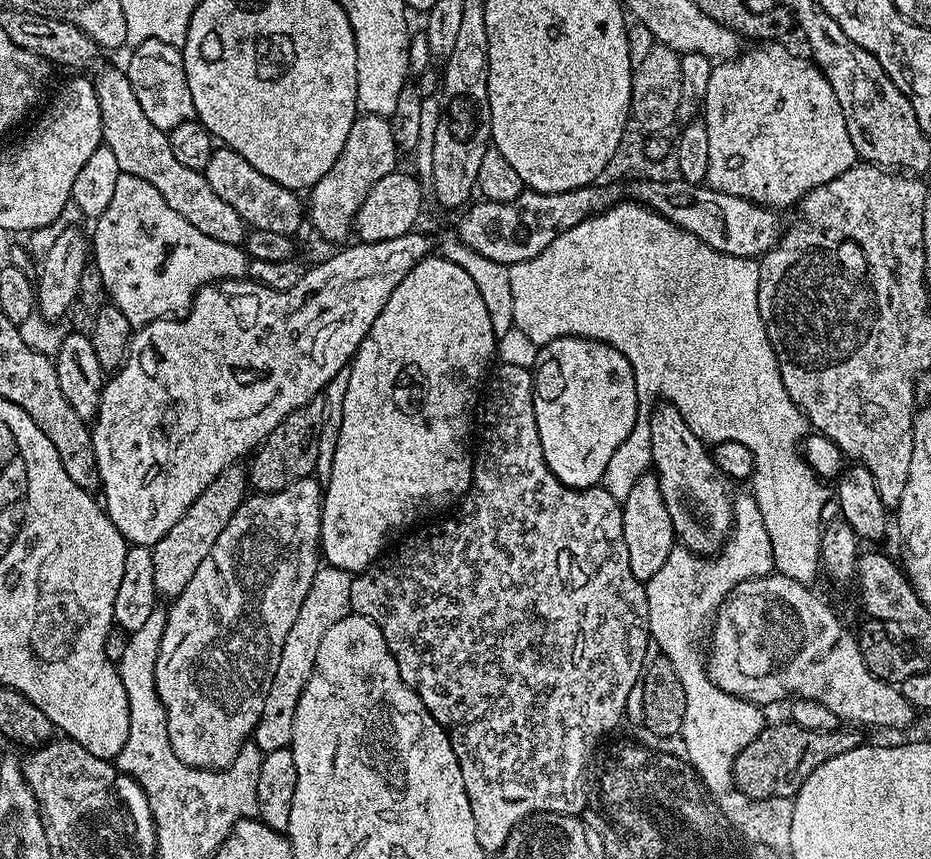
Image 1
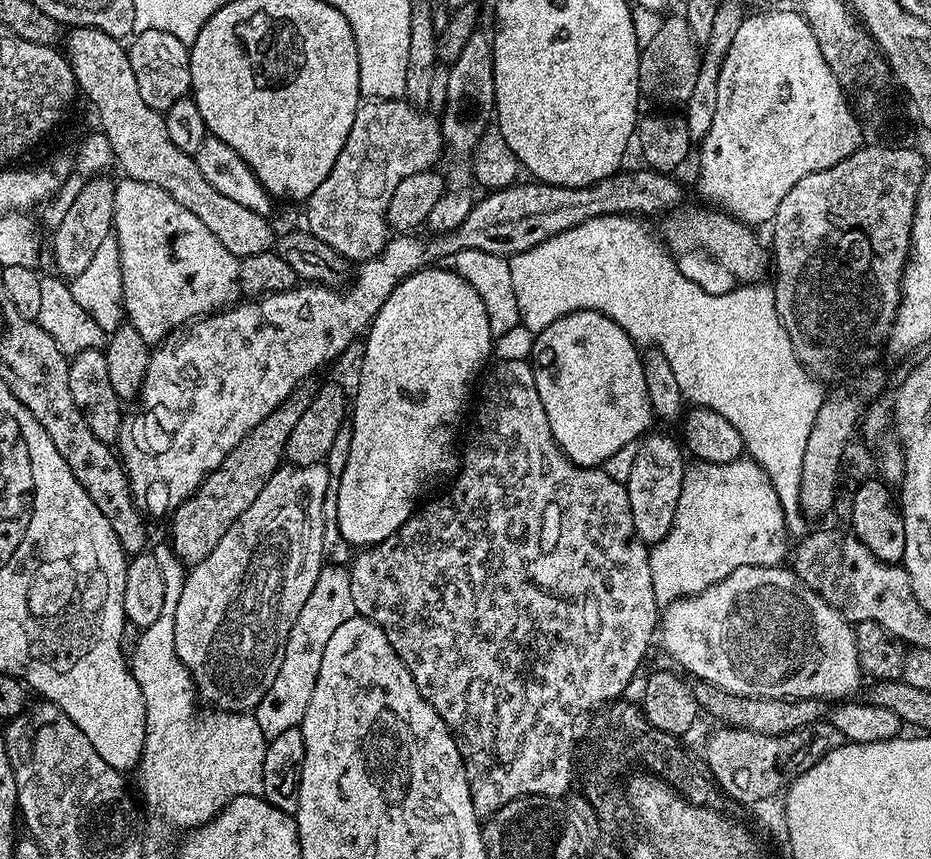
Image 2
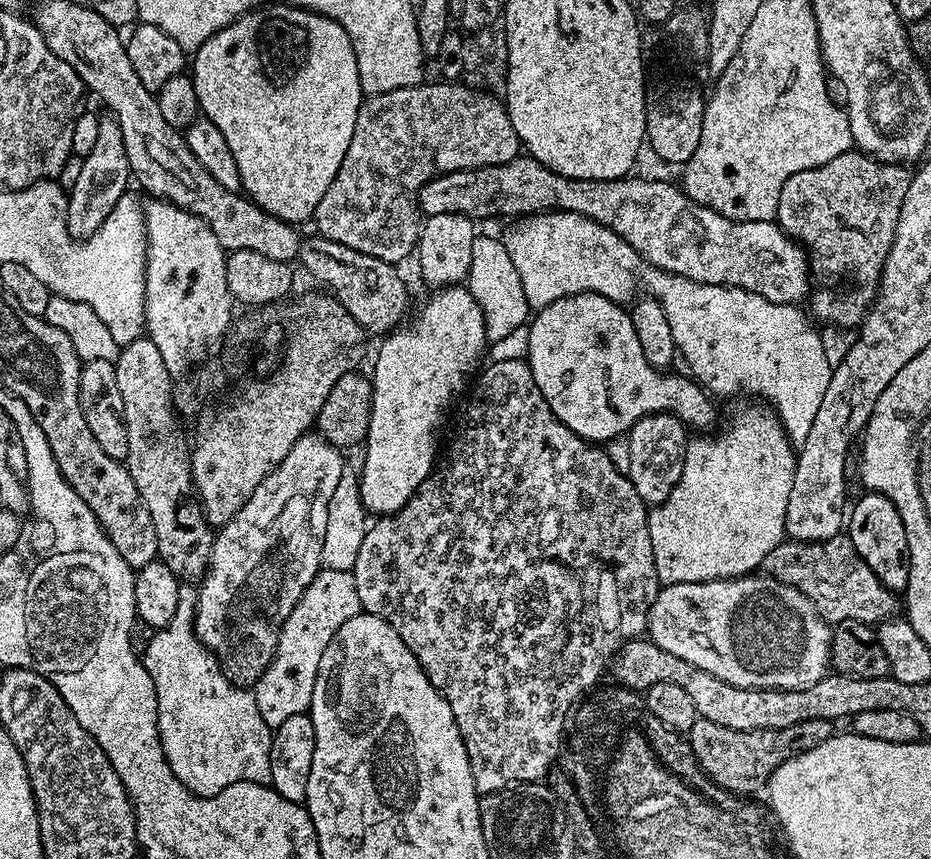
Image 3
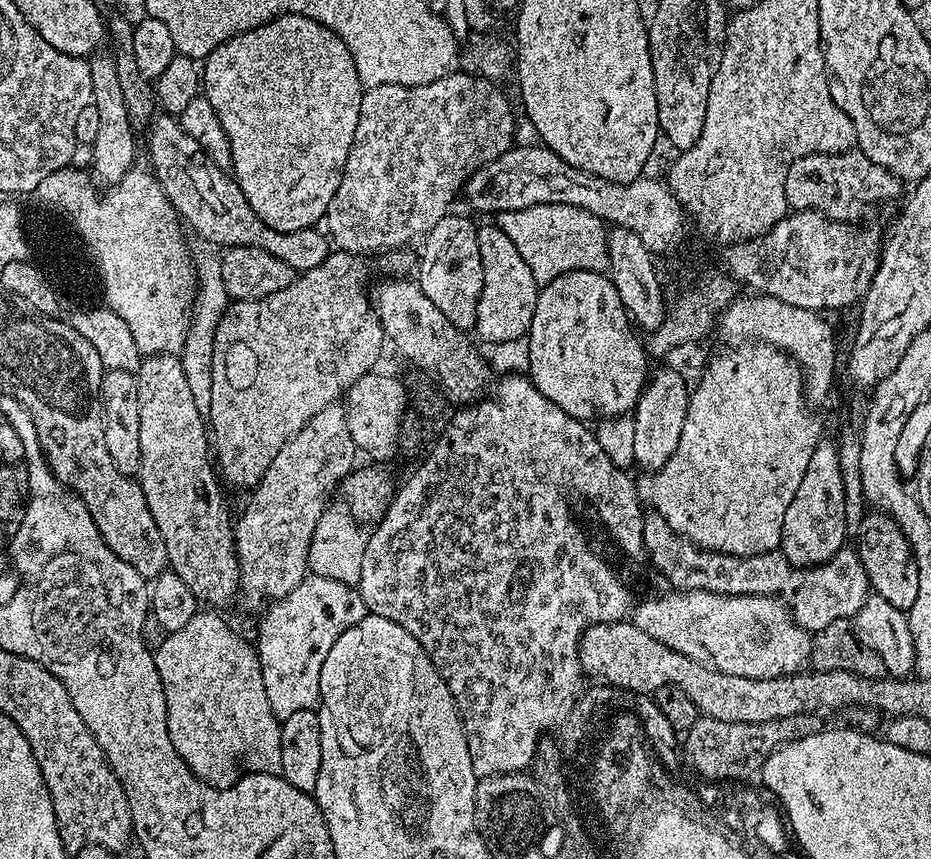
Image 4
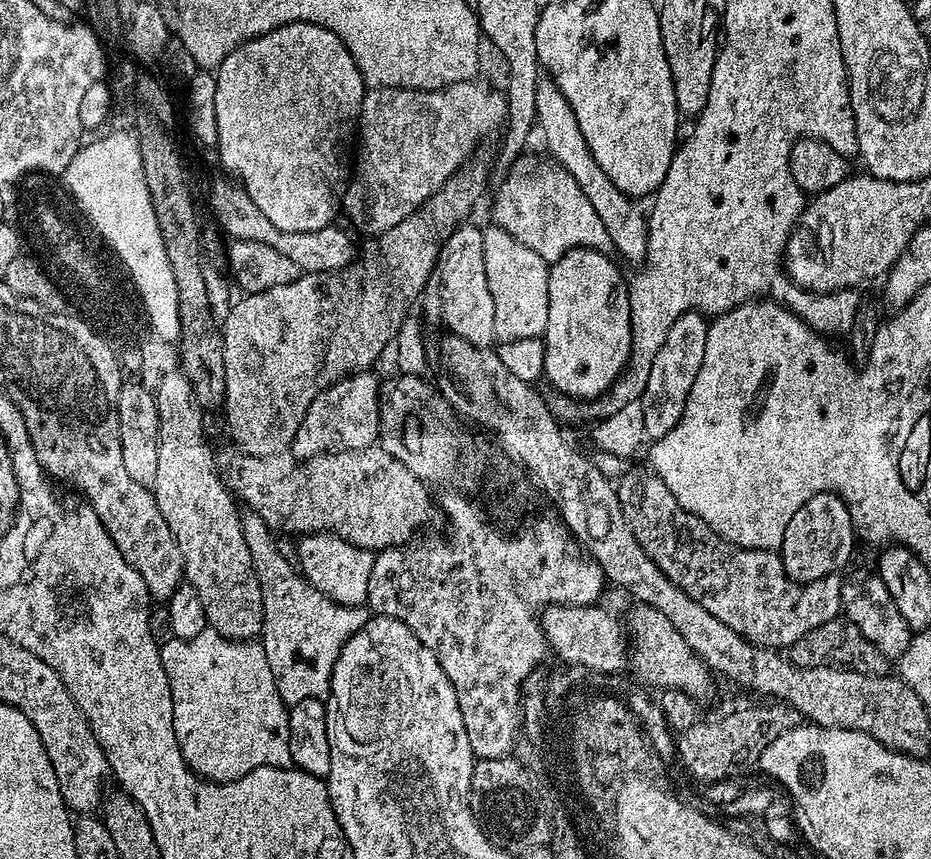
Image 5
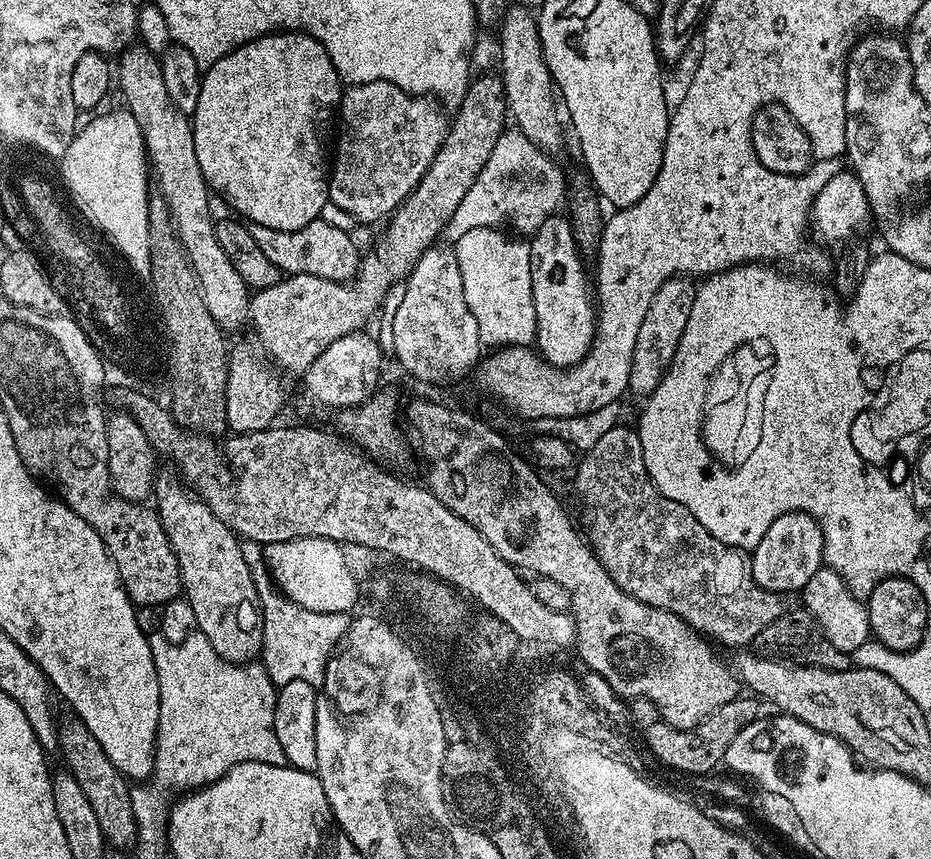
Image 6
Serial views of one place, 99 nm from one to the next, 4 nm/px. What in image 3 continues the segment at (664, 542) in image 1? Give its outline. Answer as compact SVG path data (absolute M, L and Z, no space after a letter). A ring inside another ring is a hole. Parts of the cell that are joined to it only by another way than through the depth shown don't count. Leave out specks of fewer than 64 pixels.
M668 413L648 415L635 423L626 436L630 444L630 466L627 477L645 505L659 506L669 496L682 474L688 432L676 416Z

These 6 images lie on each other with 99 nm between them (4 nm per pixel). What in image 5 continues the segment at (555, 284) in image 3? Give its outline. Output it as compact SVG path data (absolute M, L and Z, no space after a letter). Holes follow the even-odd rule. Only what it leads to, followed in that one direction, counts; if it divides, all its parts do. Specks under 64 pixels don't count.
M548 164L538 165L536 172L528 172L525 176L506 177L492 200L495 227L509 232L545 262L557 260L569 248L577 247L578 240L572 228L587 229L592 215L586 195L571 174L564 168Z

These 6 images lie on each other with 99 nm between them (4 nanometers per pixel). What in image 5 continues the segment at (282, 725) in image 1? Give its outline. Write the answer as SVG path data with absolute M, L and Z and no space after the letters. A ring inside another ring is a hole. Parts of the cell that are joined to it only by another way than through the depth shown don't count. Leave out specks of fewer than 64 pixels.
M240 512L240 529L250 550L256 581L260 584L262 643L270 674L276 683L276 693L288 706L302 699L323 697L329 691L332 663L336 661L340 647L369 620L369 609L339 604L319 592L297 571L293 561L288 561L276 549L268 538L268 525L256 512Z

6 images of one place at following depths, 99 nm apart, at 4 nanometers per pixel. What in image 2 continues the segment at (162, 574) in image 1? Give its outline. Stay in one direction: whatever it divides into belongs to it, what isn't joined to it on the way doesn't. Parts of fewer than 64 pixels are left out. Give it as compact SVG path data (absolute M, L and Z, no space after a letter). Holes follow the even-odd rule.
M301 386L289 396L274 414L266 417L261 424L254 426L230 454L226 454L224 461L210 473L198 486L198 490L190 499L183 500L171 513L172 537L170 543L172 550L185 566L195 566L204 561L222 542L222 534L230 530L230 526L242 514L242 510L250 507L250 502L262 494L262 486L270 482L270 478L285 463L286 442L290 438L290 430L294 430L298 418L302 418L306 406L310 406L312 392Z

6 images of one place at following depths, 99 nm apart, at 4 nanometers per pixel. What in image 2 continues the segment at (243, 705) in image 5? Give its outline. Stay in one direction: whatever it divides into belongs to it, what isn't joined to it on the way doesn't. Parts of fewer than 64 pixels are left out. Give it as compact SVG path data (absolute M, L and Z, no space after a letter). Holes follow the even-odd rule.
M164 542L156 549L151 549L150 555L158 562L158 566L164 575L166 582L166 598L162 601L162 612L158 614L153 624L143 629L136 640L136 645L130 648L130 667L134 678L138 682L138 690L142 690L142 698L146 702L146 736L144 738L144 749L140 755L138 773L140 772L140 788L144 791L144 796L148 799L148 804L156 808L156 812L172 828L184 828L191 830L201 828L202 825L212 821L222 809L228 805L234 798L239 796L259 796L263 790L263 758L266 756L269 741L262 734L262 726L258 726L255 715L252 712L222 712L219 710L204 710L208 712L196 712L198 705L198 689L192 676L186 670L186 666L178 658L174 650L174 610L178 610L178 598L182 598L182 586L184 585L184 575L186 572L185 565L180 563L180 559L172 550L171 543Z

